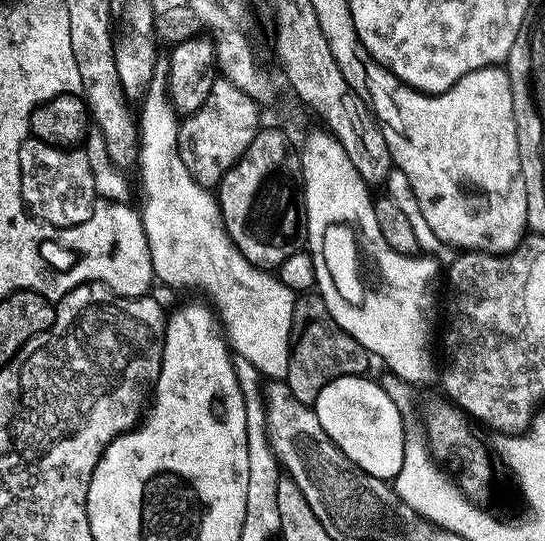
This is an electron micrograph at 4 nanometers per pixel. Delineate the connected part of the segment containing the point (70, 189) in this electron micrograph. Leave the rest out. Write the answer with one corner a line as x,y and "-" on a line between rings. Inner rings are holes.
32,137
25,139
19,149
19,177
26,208
40,222
51,226
79,225
89,218
93,204
99,199
91,167
81,149
52,147

